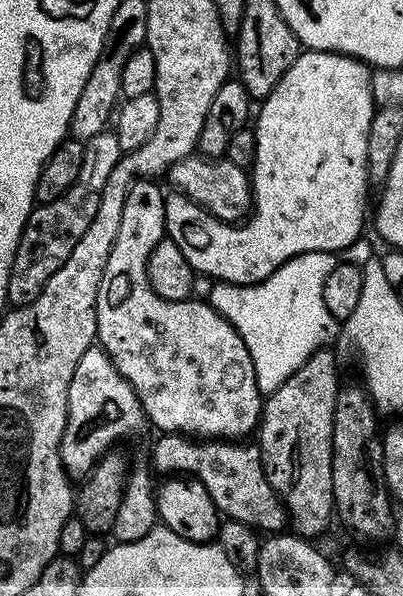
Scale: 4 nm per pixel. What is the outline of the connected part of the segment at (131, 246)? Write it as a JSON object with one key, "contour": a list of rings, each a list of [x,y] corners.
{"contour":[[[138,180],[131,184],[131,188],[125,197],[122,216],[119,219],[119,236],[115,236],[115,244],[111,244],[111,256],[107,256],[107,264],[103,268],[103,276],[99,280],[97,289],[97,336],[96,341],[99,346],[113,359],[117,365],[117,370],[133,386],[137,394],[140,409],[145,409],[145,414],[158,426],[158,431],[171,434],[183,434],[186,436],[196,436],[201,440],[241,440],[258,429],[261,420],[261,407],[263,405],[263,395],[257,389],[257,377],[253,371],[251,358],[239,332],[227,319],[219,313],[214,306],[209,305],[205,300],[186,300],[179,302],[169,302],[163,296],[159,296],[152,290],[148,282],[148,258],[152,249],[159,244],[161,238],[166,237],[165,232],[165,199],[166,191],[161,191],[157,187],[158,183],[153,180]]]}

